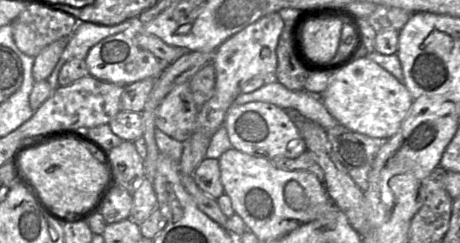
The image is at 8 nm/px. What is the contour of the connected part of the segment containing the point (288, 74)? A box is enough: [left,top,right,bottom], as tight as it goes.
[274,20,309,91]

